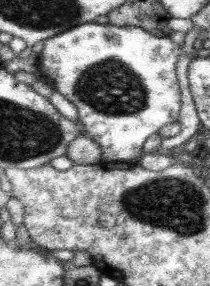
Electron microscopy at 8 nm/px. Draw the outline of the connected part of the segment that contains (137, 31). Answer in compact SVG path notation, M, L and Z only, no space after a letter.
M93 21L63 30L41 43L39 65L34 69L38 83L58 91L77 108L76 123L81 135L99 145L101 162L135 164L143 155L145 140L157 134L161 127L178 121L181 103L175 68L181 50L180 44L174 43L168 36L157 37L141 27L117 27Z

